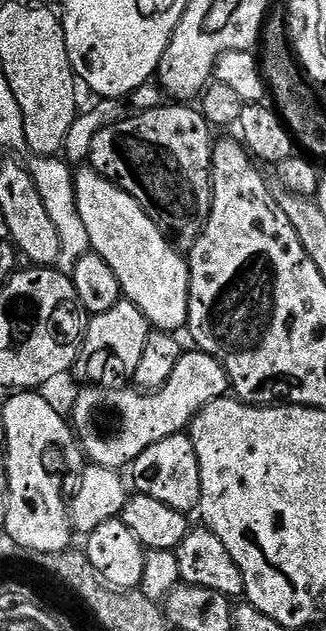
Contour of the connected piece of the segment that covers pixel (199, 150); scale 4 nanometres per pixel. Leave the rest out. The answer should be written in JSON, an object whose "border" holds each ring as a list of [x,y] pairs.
{"border":[[[168,102],[98,130],[87,163],[130,194],[159,228],[171,234],[177,249],[187,250],[194,246],[210,218],[213,143],[213,129],[199,107]]]}

